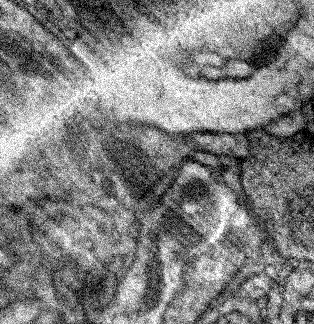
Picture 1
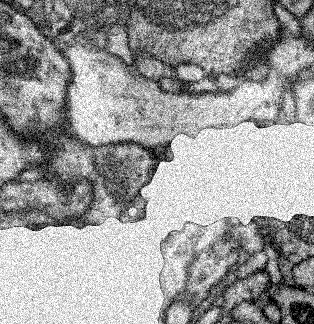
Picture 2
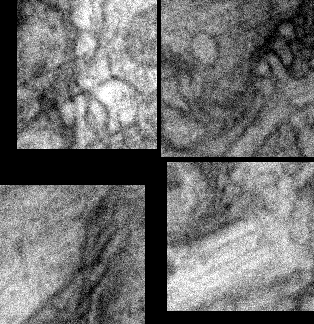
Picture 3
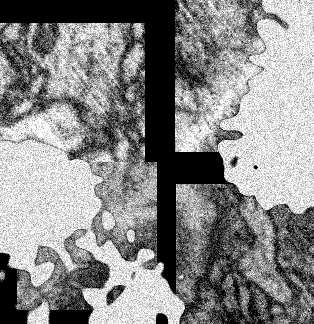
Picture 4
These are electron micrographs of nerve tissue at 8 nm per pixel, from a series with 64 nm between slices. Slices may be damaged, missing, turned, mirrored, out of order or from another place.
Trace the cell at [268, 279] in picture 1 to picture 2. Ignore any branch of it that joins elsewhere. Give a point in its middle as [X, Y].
[248, 290]

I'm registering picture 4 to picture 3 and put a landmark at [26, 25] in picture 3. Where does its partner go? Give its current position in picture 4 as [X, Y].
[188, 213]

